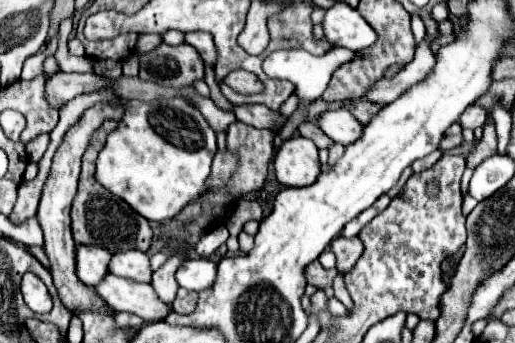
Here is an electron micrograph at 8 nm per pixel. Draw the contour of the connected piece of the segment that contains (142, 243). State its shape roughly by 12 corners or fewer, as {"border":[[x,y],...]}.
{"border":[[106,120],[84,152],[72,204],[76,244],[146,252],[152,228],[94,180]]}

